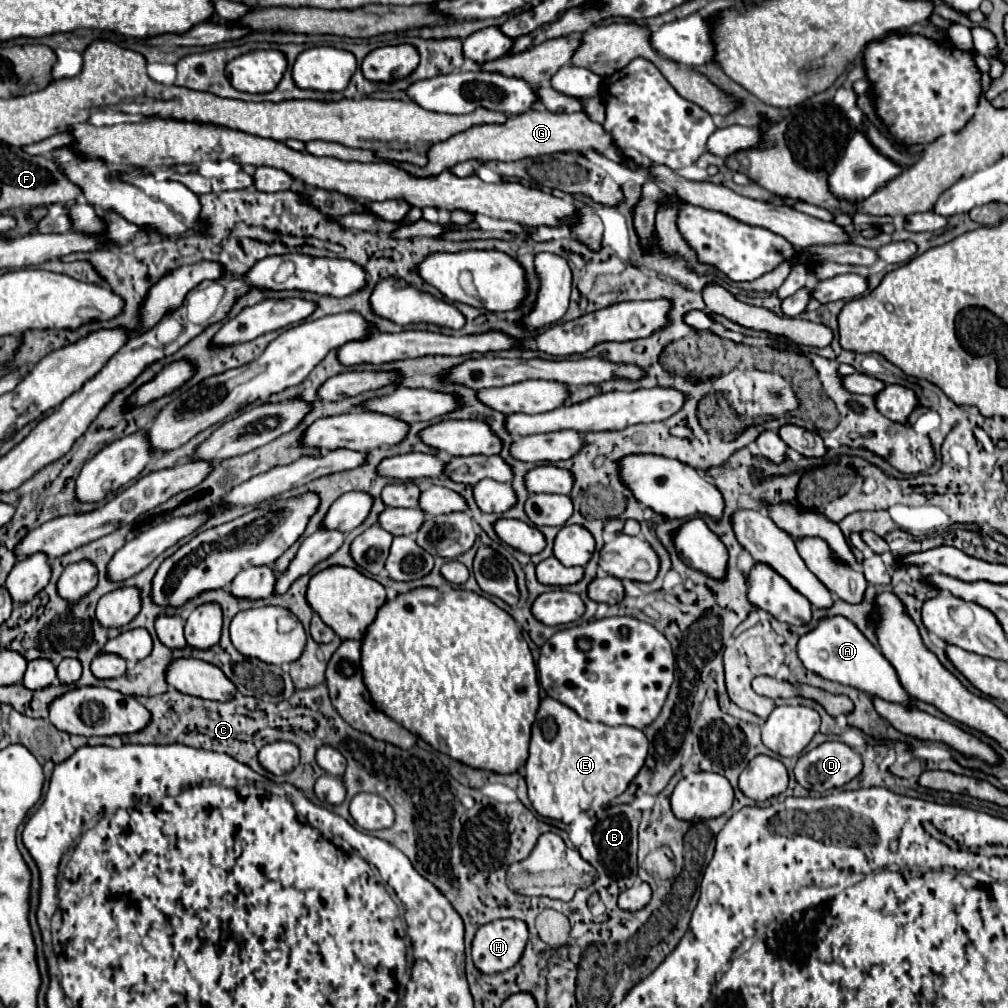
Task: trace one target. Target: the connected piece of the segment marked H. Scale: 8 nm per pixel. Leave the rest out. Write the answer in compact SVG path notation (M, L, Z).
M494 920L484 924L472 942L474 966L484 974L506 972L520 958L528 940L522 920Z

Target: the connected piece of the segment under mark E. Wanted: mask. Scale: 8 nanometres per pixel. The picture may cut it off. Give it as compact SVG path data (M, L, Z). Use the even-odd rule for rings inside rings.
M544 698L540 702L540 722L548 716L554 718L558 732L552 740L546 740L542 730L532 732L530 758L526 762L528 798L540 816L570 824L580 812L588 812L596 802L606 804L626 792L632 778L644 766L648 740L642 730L632 726L610 728L600 722L584 720L554 698Z

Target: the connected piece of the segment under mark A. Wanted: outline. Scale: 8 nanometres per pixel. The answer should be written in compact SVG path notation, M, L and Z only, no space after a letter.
M844 616L820 618L818 626L814 630L800 636L796 652L798 652L798 658L802 660L802 664L822 678L828 678L828 680L834 680L834 682L840 682L846 686L854 686L870 696L880 696L888 702L900 702L900 704L910 706L910 696L906 694L900 680L896 678L896 670L892 668L892 664Z

